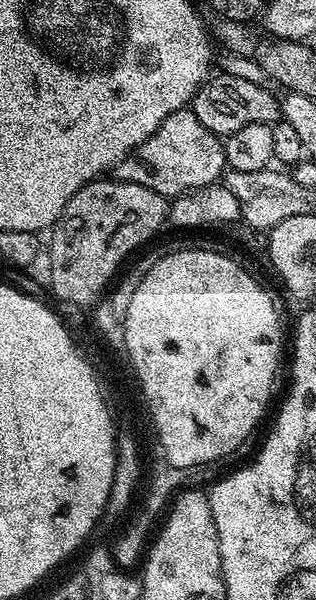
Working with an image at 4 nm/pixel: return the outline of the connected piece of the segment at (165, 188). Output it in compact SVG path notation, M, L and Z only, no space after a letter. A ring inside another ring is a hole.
M192 108L175 111L146 141L117 164L115 177L118 181L139 183L160 197L172 199L179 193L187 193L204 185L212 185L226 172L225 146L195 116Z

